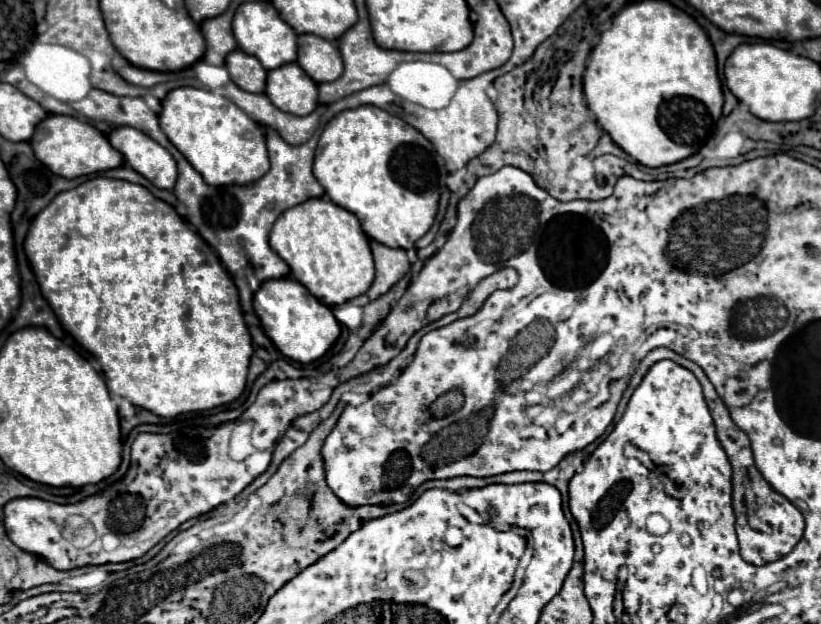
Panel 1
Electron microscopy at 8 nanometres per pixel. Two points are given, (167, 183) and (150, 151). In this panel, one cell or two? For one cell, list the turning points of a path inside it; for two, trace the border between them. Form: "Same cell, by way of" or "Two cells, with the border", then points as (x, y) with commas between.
Same cell, by way of (164, 180), (167, 170)

